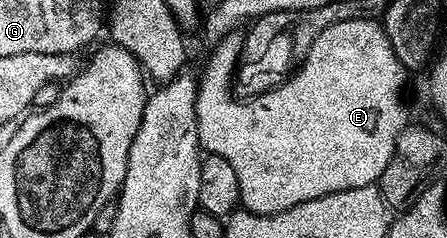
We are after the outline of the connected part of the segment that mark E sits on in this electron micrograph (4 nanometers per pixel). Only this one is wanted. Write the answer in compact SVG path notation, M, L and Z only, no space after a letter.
M372 18L334 22L330 26L326 26L326 30L322 30L322 34L318 34L318 38L314 38L314 46L310 46L310 50L304 55L304 59L299 61L298 67L284 83L277 84L276 87L268 92L260 93L259 96L235 100L232 97L232 88L234 92L234 77L245 42L245 37L240 35L239 31L229 32L228 35L223 36L218 41L213 47L216 49L213 50L212 57L204 64L204 73L199 73L196 86L196 125L198 126L201 149L213 156L224 156L226 162L230 162L230 166L234 166L234 174L238 174L240 204L247 211L256 212L260 216L273 216L279 212L290 210L302 202L322 198L326 194L334 194L342 190L354 190L355 188L373 187L379 181L383 171L386 170L386 166L395 152L399 135L402 134L405 125L410 120L408 108L404 105L404 75L406 75L406 69L403 62L398 58L398 54L394 54L394 46L390 46L390 38L384 33L383 27Z

